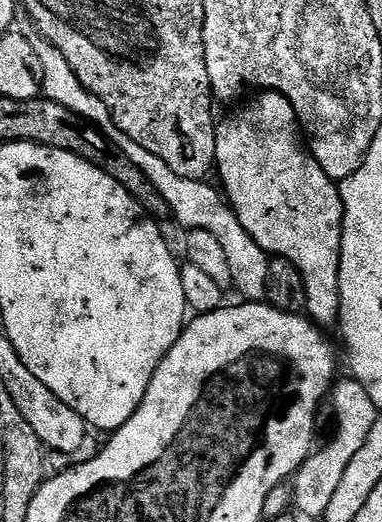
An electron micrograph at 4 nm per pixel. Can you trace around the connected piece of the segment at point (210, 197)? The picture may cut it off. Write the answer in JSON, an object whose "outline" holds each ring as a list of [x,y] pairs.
{"outline":[[[41,37],[35,38],[33,44],[36,49],[36,57],[40,57],[40,65],[44,69],[42,95],[56,101],[56,105],[64,105],[64,109],[72,109],[72,113],[84,117],[94,124],[102,134],[113,139],[117,147],[124,149],[126,156],[144,172],[144,177],[148,177],[148,181],[152,181],[152,185],[156,185],[160,197],[164,197],[164,201],[170,206],[170,215],[173,218],[178,218],[183,223],[183,228],[213,233],[216,241],[220,241],[220,245],[224,248],[224,254],[228,256],[228,265],[232,268],[233,290],[238,290],[242,294],[239,296],[246,301],[265,300],[267,298],[268,265],[271,256],[267,255],[264,249],[260,249],[260,245],[256,245],[256,241],[252,241],[248,229],[244,229],[244,225],[240,225],[240,221],[230,207],[225,194],[215,184],[214,188],[210,181],[180,177],[165,161],[156,157],[156,153],[144,149],[144,145],[136,145],[136,141],[132,141],[132,137],[128,137],[128,133],[124,133],[114,124],[108,113],[108,105],[104,105],[102,98],[80,83],[80,77],[76,77],[72,65],[68,65],[68,61],[64,61],[64,53],[60,53],[60,49],[56,49],[48,40]]]}

